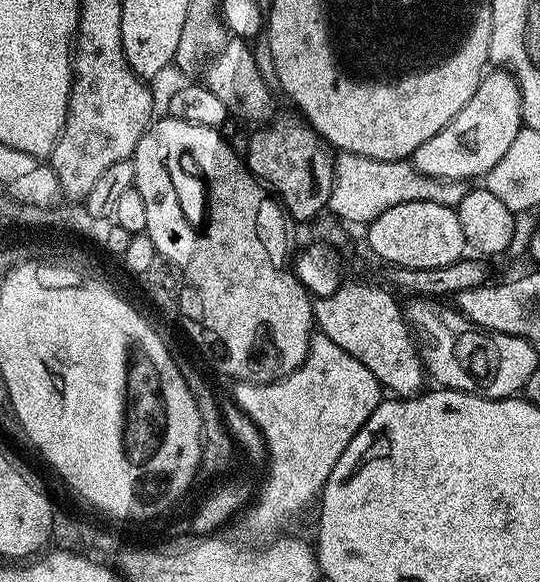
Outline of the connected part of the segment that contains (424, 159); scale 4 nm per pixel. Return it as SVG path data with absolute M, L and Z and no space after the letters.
M492 68L481 78L474 96L450 120L442 132L430 136L412 153L411 163L418 172L444 182L467 183L468 178L483 179L510 149L514 136L522 129L520 89L516 78L504 68Z

